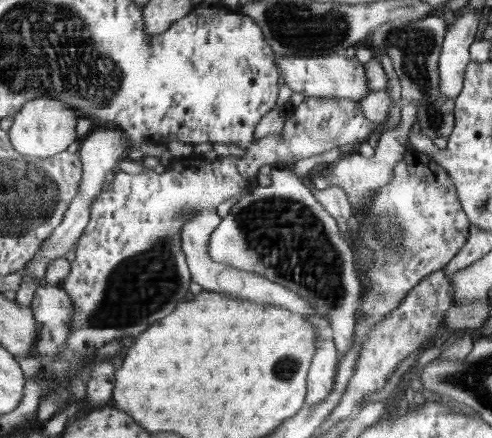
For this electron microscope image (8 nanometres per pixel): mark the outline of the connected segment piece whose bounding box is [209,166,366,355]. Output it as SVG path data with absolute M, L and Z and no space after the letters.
M276 166L270 172L271 184L265 187L252 186L244 197L234 204L229 214L222 219L212 234L209 248L213 260L236 269L253 272L298 292L329 322L331 338L341 355L351 350L356 336L356 312L362 304L366 285L359 278L356 250L342 235L338 220L315 198L311 188L299 177L293 176L292 166Z

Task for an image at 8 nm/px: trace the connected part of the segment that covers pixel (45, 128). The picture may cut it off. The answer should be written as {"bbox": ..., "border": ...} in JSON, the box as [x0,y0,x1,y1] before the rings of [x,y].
{"bbox":[9,96,81,157],"border":[[[52,96],[33,99],[14,116],[13,125],[9,130],[11,142],[20,154],[25,154],[25,157],[55,157],[66,151],[73,142],[80,141],[77,127],[81,116],[61,99]]]}

